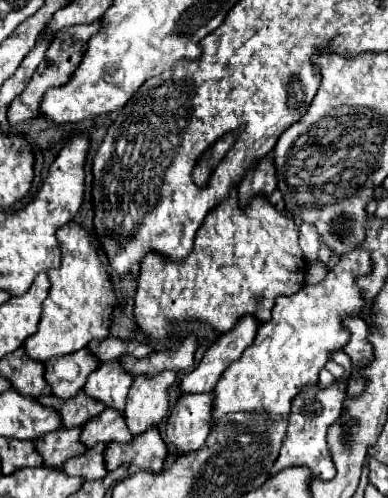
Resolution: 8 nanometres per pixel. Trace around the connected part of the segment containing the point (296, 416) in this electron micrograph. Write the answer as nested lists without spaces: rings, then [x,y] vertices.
[[[334,351],[330,354],[337,364],[347,366],[345,375],[337,378],[337,381],[327,387],[327,389],[319,389],[315,387],[305,387],[291,403],[291,413],[289,415],[289,425],[287,425],[287,435],[283,439],[283,447],[281,453],[273,465],[273,473],[287,467],[307,467],[313,473],[313,479],[323,479],[329,481],[335,477],[335,465],[331,461],[331,453],[327,447],[327,429],[341,417],[343,413],[343,399],[345,399],[345,381],[351,372],[351,360],[342,351]]]

